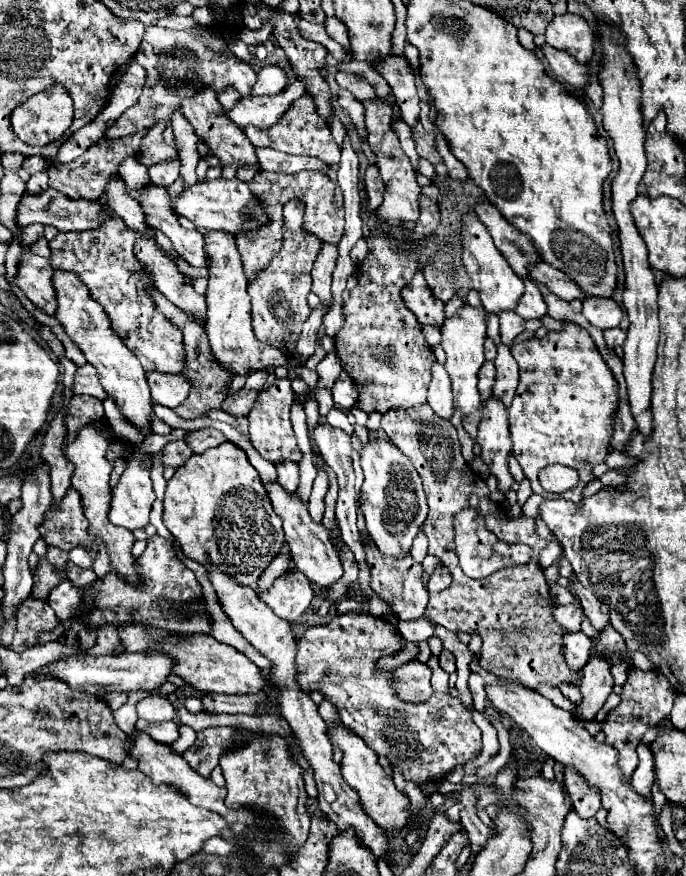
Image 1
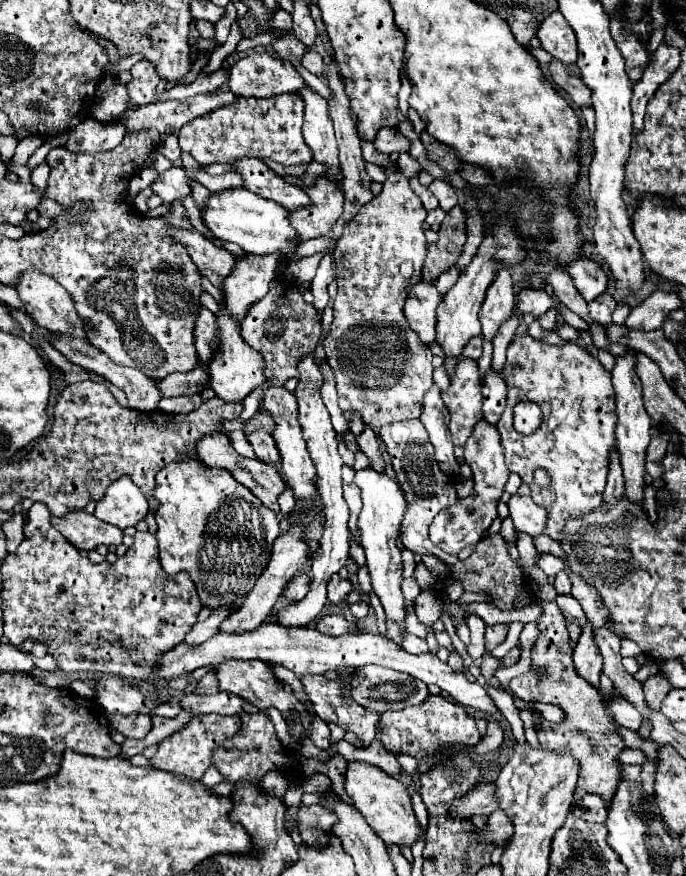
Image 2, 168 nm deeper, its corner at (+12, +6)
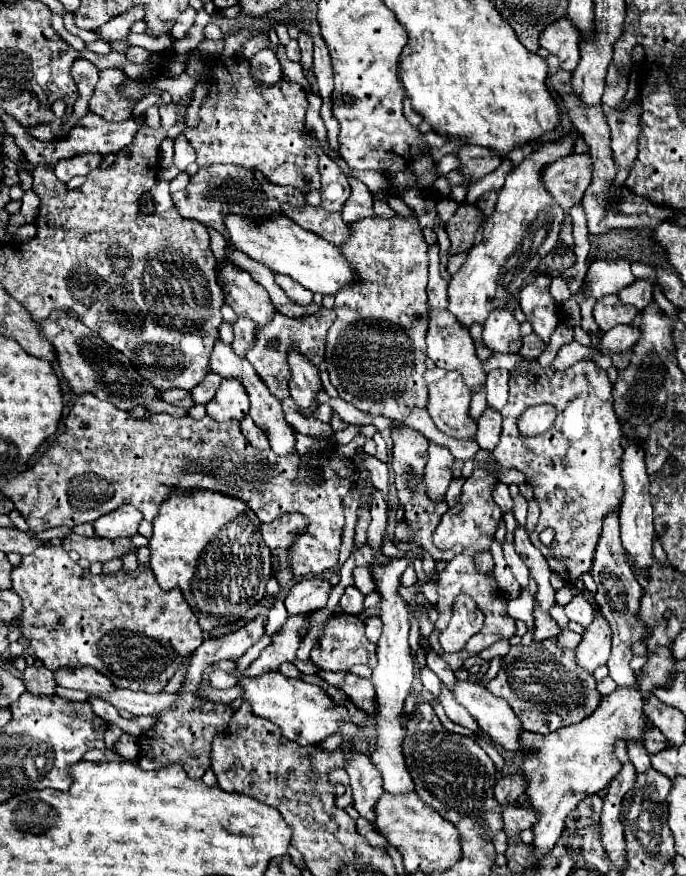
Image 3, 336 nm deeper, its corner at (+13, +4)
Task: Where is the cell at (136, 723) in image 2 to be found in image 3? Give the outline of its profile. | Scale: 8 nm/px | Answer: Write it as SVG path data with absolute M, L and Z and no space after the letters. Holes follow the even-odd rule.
M123 734L115 744L113 744L113 750L123 758L123 760L135 760L137 758L137 752L139 752L139 746L137 746L137 736L129 736L129 734Z

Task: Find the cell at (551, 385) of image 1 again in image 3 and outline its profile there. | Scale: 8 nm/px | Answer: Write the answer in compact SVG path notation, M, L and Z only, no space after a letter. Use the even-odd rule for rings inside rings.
M537 360L523 362L521 370L511 374L509 402L501 410L501 416L501 440L491 454L505 468L521 470L527 476L527 484L533 488L541 516L531 532L531 542L541 550L549 568L557 572L565 584L583 592L585 584L581 576L591 572L603 520L621 508L625 492L621 480L623 434L613 412L607 372L595 362L577 362L563 372L541 368ZM537 404L553 404L557 408L557 418L547 432L529 438L519 432L517 422L527 408ZM545 528L555 530L555 538L549 546L539 540Z

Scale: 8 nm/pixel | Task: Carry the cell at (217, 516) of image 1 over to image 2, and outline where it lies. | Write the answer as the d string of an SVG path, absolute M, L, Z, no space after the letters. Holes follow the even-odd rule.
M180 454L174 462L166 464L156 474L154 498L160 504L156 510L156 522L158 522L156 538L160 544L162 568L168 574L186 570L196 584L200 600L206 606L216 608L220 604L230 604L236 598L244 598L246 592L254 586L262 568L268 564L272 542L280 534L278 514L266 508L246 486L236 482L228 470L206 466L194 454ZM214 514L220 514L220 522L216 520L216 526L210 524L210 536L208 534L204 536L204 526L208 526L208 518L214 518Z

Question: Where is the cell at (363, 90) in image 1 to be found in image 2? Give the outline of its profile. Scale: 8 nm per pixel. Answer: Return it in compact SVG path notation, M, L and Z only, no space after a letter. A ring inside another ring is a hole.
M308 50L306 58L304 58L304 68L316 76L322 76L326 70L326 64L322 60L322 56L316 50Z

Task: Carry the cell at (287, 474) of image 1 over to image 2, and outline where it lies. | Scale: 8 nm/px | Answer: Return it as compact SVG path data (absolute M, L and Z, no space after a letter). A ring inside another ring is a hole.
M248 434L248 442L252 444L258 460L266 464L280 464L280 452L270 434Z

